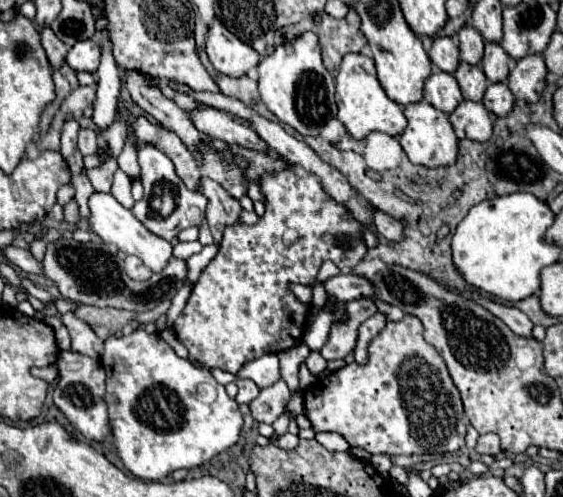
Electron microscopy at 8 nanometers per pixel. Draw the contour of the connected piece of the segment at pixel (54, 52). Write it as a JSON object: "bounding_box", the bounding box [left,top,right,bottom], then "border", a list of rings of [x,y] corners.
{"bounding_box":[40,28,68,68],"border":[[[42,28],[40,36],[42,36],[42,46],[46,50],[46,56],[48,56],[50,64],[54,68],[60,68],[60,64],[64,62],[66,52],[68,52],[66,44],[62,44],[62,40],[58,40],[50,28]]]}

